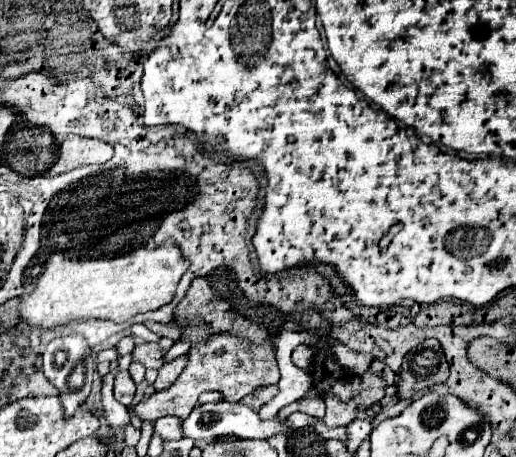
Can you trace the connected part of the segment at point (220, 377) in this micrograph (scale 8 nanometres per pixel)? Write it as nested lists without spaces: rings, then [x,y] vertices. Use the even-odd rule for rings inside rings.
[[[218,333],[218,335],[210,335],[208,339],[194,345],[190,349],[188,357],[190,357],[188,365],[184,367],[180,377],[168,389],[156,391],[154,395],[142,399],[134,407],[134,411],[138,413],[138,417],[142,421],[158,419],[154,431],[160,433],[162,439],[182,439],[184,437],[182,419],[186,419],[190,415],[190,411],[196,407],[200,393],[218,391],[224,395],[226,401],[236,403],[242,397],[246,397],[248,393],[252,393],[254,389],[264,387],[264,385],[274,385],[280,379],[276,357],[274,357],[274,345],[270,341],[264,345],[256,345],[252,341],[238,339],[230,333]],[[166,415],[176,415],[176,417],[166,417]]]

